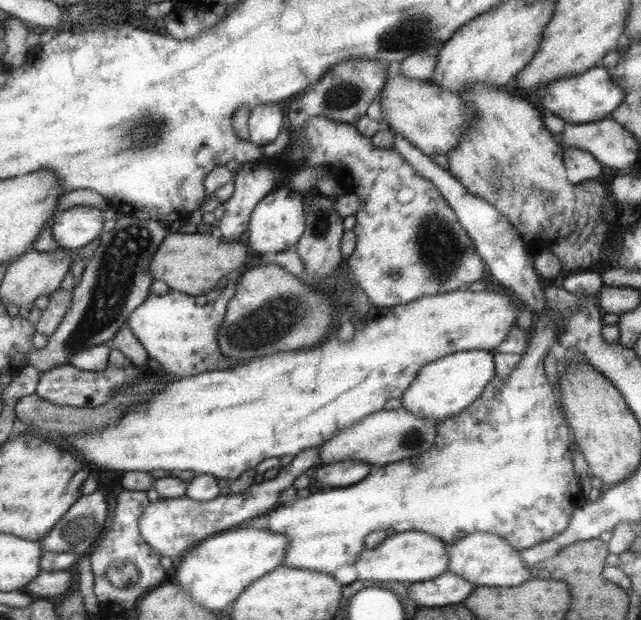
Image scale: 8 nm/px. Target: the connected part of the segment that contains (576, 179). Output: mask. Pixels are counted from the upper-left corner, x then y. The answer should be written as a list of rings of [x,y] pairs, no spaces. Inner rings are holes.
[[[563,149],[563,161],[566,167],[566,178],[574,184],[591,183],[593,179],[602,177],[604,165],[584,149]]]

